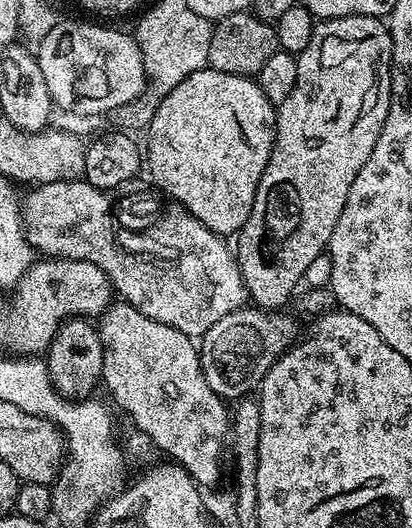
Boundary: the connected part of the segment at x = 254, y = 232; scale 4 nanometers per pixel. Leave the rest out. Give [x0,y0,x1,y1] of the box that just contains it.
[236,17,392,311]

